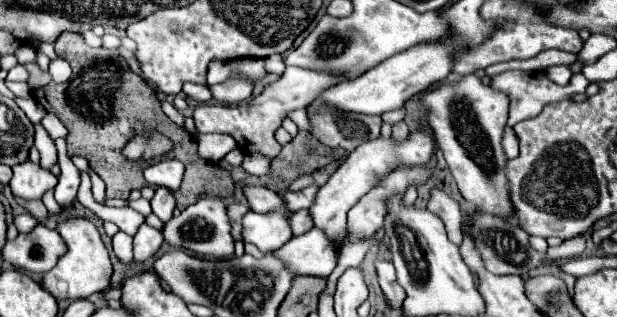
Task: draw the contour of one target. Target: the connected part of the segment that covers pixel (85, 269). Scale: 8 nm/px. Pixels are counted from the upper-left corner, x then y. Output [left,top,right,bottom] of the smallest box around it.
[43,218,113,300]

